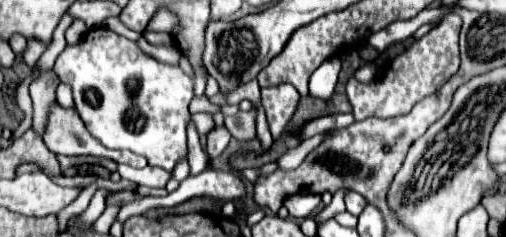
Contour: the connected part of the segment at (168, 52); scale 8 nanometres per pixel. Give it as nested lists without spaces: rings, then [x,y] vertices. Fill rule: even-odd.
[[[144,36],[138,38],[138,48],[150,56],[154,56],[156,60],[162,60],[162,62],[168,62],[168,64],[178,64],[178,56],[180,56],[180,50],[174,46],[154,46],[150,44]]]

